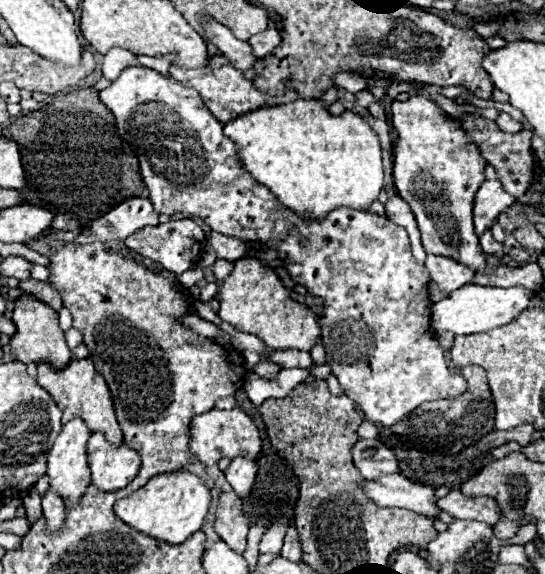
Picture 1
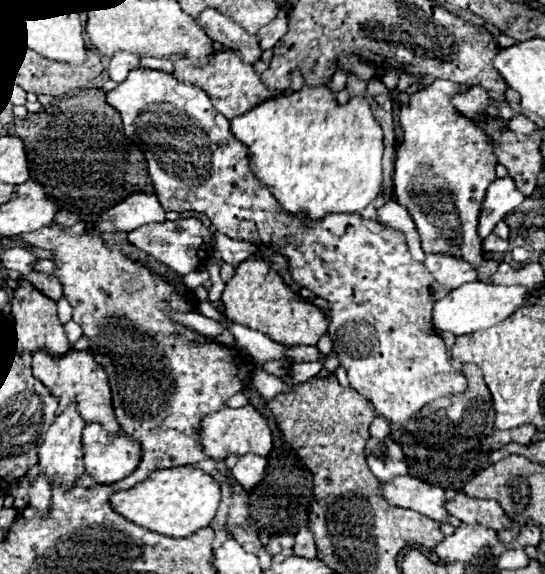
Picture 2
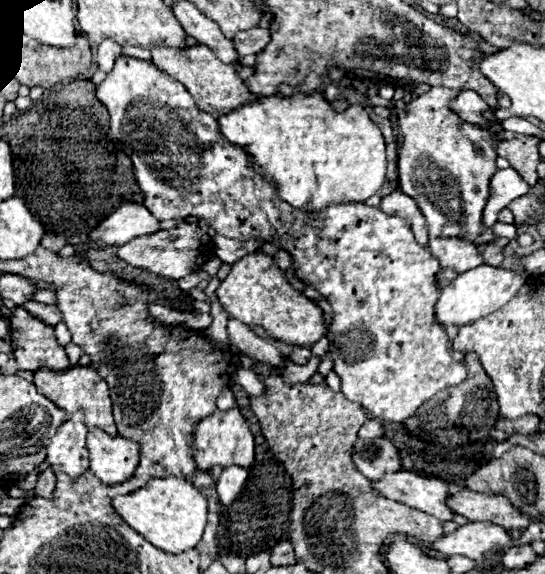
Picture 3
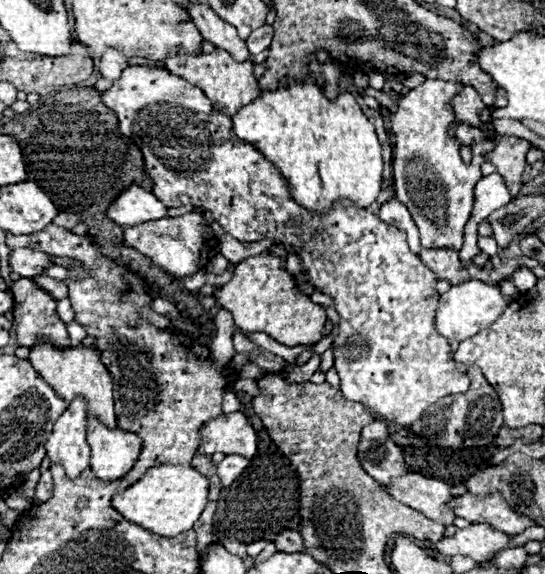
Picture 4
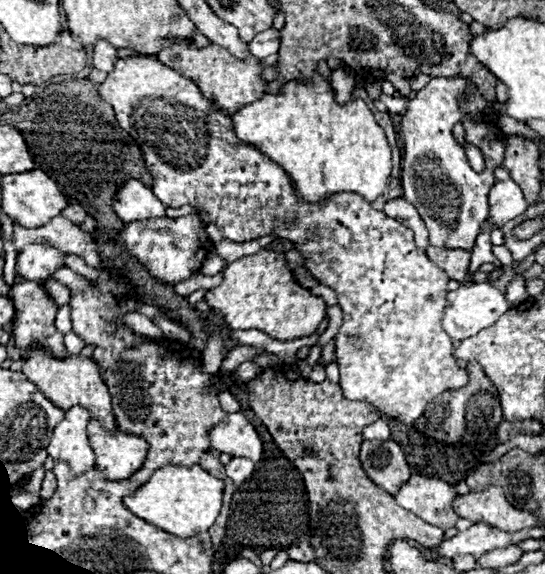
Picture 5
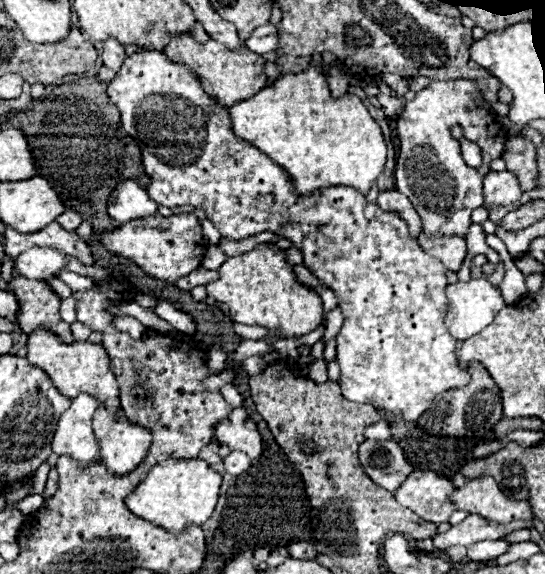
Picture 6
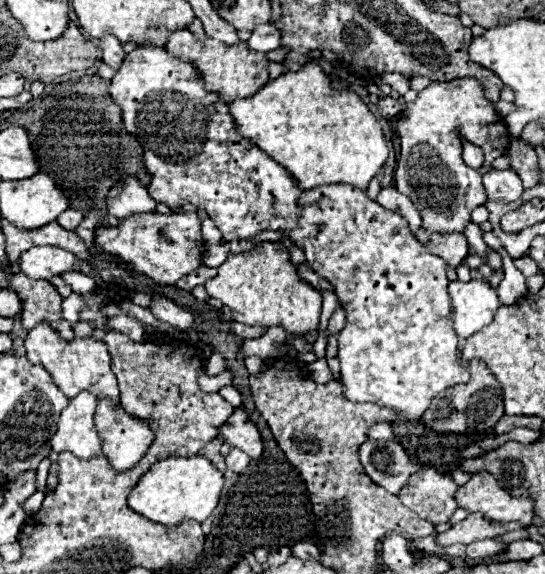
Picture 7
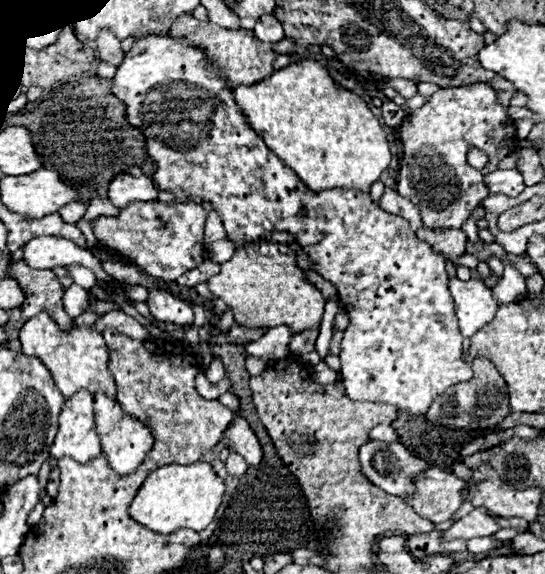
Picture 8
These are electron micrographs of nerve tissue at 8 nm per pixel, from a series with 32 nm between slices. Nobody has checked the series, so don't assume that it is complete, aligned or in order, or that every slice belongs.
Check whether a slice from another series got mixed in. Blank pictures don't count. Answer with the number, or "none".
none

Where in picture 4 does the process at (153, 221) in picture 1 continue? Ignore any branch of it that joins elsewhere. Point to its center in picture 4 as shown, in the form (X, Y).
(136, 205)

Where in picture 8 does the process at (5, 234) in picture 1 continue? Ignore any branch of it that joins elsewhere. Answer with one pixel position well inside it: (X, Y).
(43, 192)

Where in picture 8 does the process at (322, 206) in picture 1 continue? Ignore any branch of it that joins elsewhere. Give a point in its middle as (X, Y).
(324, 135)

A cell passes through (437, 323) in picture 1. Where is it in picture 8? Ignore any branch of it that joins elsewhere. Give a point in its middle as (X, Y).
(475, 303)

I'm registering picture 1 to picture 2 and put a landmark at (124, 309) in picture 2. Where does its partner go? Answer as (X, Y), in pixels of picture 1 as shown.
(122, 312)

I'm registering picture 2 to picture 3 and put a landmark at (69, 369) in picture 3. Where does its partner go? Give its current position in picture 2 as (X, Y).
(68, 348)

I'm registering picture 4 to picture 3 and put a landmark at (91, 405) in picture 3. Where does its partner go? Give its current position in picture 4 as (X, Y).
(90, 396)

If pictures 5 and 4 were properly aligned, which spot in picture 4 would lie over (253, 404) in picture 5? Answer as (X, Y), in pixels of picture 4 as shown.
(254, 403)

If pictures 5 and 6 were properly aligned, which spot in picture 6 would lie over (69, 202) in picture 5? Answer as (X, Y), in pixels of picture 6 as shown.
(64, 210)

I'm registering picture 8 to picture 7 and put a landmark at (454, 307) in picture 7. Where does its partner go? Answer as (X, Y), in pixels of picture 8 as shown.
(455, 307)

